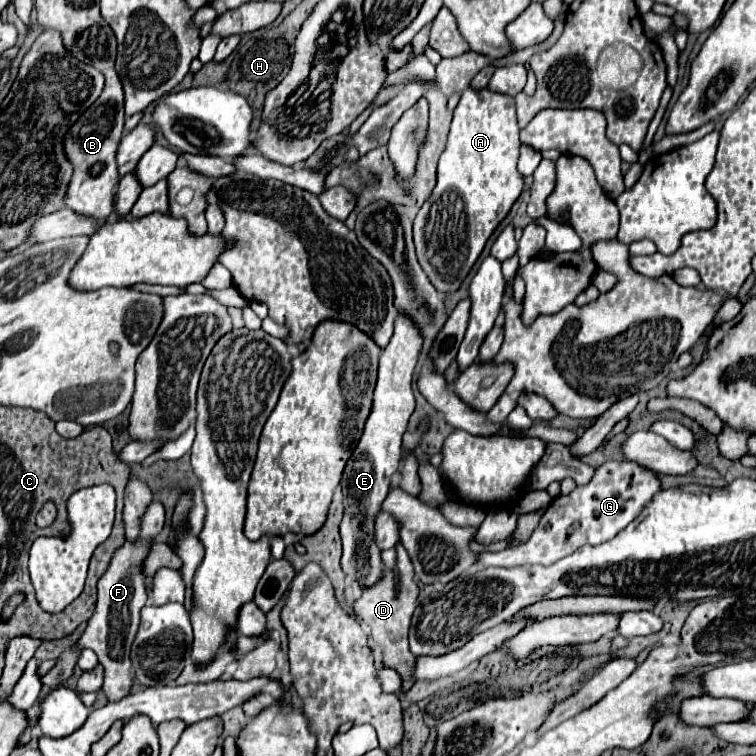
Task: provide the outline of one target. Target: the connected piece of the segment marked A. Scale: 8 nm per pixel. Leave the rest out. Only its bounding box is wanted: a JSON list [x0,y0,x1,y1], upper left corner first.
[414,87,524,293]

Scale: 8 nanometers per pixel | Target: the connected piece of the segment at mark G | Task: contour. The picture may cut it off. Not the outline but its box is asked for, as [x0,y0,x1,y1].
[476,461,660,567]

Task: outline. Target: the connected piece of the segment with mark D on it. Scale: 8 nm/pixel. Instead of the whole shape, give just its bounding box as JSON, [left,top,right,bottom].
[354,545,418,691]

